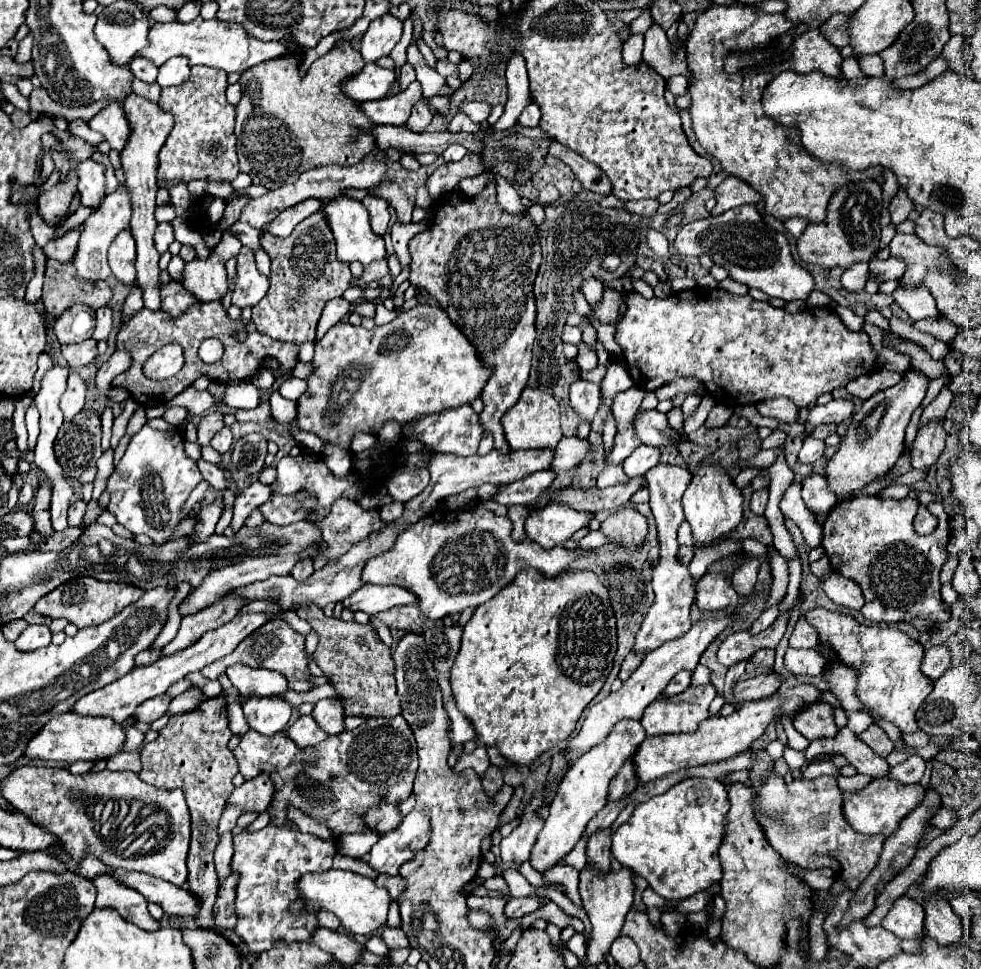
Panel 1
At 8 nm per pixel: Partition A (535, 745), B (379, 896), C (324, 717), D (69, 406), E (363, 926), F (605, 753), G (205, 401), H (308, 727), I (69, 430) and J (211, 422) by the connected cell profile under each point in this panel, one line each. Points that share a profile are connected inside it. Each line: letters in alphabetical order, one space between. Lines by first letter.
A
B E
C
D
F
G
H
I
J

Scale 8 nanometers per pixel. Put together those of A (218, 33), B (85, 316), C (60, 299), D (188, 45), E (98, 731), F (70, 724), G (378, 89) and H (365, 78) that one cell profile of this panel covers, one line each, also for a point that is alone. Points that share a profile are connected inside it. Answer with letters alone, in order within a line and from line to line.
A D
B
C
E F
G H

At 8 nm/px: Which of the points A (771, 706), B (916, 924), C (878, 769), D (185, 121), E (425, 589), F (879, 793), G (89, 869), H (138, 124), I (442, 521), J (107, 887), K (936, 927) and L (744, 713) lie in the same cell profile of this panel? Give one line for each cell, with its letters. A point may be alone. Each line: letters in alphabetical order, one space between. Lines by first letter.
A L
B
C
D
E I
F
G
H
J
K

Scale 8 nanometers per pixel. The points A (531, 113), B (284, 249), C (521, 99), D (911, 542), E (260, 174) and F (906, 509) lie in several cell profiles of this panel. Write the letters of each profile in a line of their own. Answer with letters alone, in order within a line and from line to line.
A
B
C
D F
E

